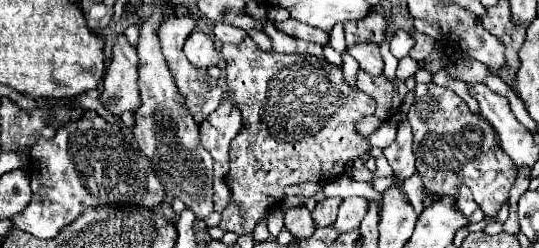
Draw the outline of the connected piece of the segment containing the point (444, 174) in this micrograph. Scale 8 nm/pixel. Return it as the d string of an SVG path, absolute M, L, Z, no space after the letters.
M434 83L416 85L414 103L408 111L408 123L414 135L416 171L424 181L426 193L436 197L458 197L458 185L464 183L470 187L474 201L484 211L486 219L496 217L498 209L508 201L518 167L496 145L494 129L482 117L470 113L468 105L454 91Z

